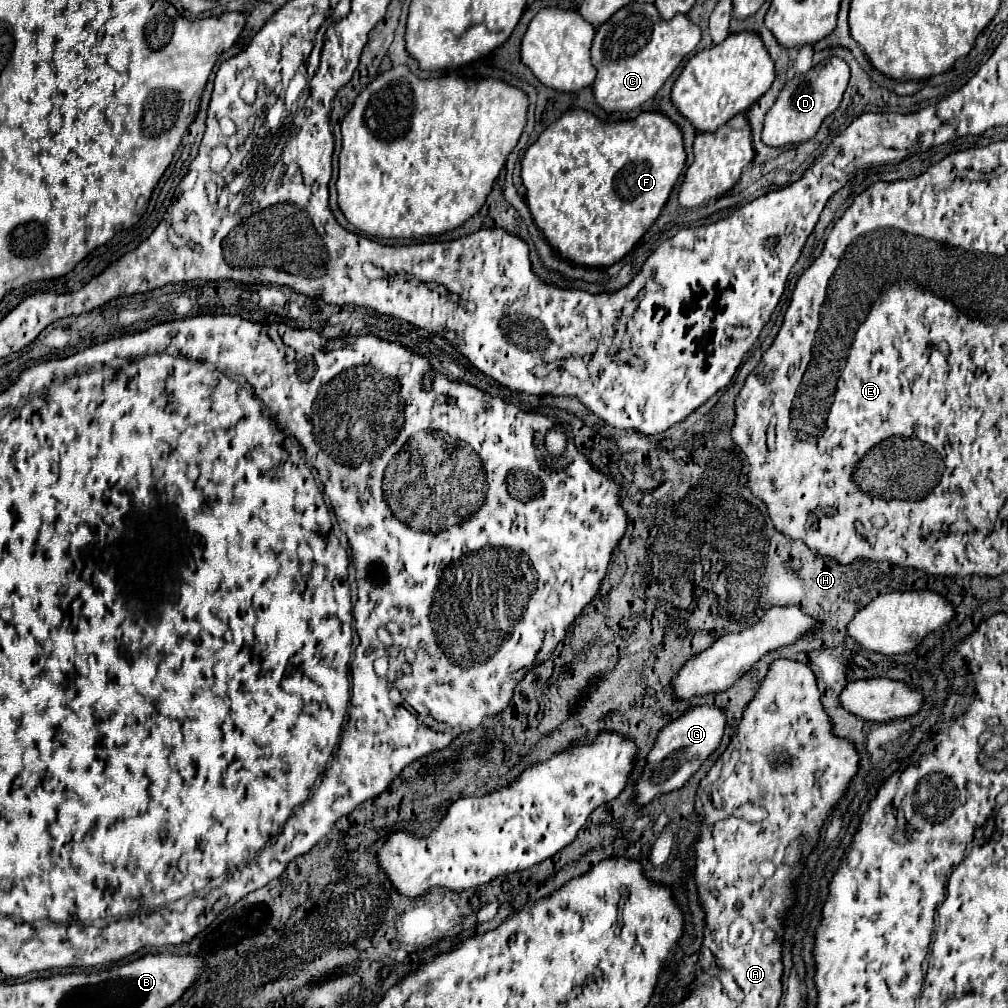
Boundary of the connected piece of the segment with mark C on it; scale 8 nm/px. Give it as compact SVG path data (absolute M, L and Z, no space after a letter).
M627 4L595 32L591 46L591 62L597 68L597 78L593 82L595 102L605 112L639 108L657 94L681 60L697 48L699 40L699 26L685 14L675 16L673 20L663 20L653 4Z

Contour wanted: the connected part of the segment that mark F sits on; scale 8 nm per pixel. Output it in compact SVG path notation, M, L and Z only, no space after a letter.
M567 110L545 128L523 156L521 178L525 202L547 242L563 258L589 268L611 266L619 262L657 220L685 166L685 158L681 130L661 112L643 112L635 120L609 124L587 110Z

